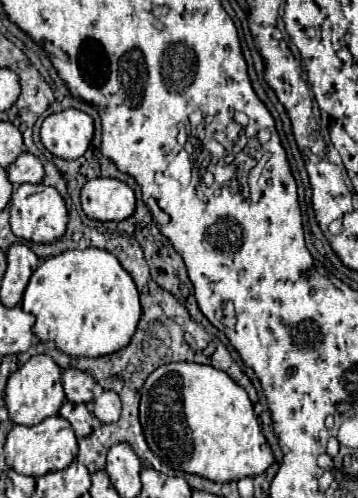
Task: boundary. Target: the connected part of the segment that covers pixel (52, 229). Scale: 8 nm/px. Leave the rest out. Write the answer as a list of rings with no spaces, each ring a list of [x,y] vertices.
[[[20,184],[12,192],[12,200],[10,200],[10,226],[12,226],[12,232],[18,238],[50,244],[50,242],[58,240],[66,232],[66,222],[68,222],[68,210],[66,210],[64,198],[60,196],[60,192],[54,186]]]

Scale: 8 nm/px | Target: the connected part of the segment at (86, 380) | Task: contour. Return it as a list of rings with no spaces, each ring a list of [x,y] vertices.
[[[68,368],[62,374],[62,384],[64,384],[66,398],[70,402],[88,404],[94,398],[96,382],[88,372],[82,372],[82,370],[76,370],[76,368]]]

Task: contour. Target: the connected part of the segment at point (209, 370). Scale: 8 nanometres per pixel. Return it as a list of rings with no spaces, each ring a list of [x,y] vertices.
[[[172,362],[156,368],[140,388],[140,422],[152,452],[174,470],[198,474],[212,482],[232,482],[246,476],[264,474],[274,462],[274,454],[262,434],[252,402],[242,386],[226,372],[204,364]]]

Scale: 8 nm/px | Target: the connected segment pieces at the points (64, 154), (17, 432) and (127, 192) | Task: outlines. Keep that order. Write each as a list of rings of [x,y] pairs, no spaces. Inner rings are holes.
[[[64,110],[60,114],[50,114],[42,122],[40,138],[46,150],[58,158],[80,158],[92,140],[94,124],[86,112]]]
[[[50,416],[36,426],[18,424],[10,430],[6,444],[4,444],[6,464],[10,468],[14,468],[18,474],[26,474],[26,476],[34,476],[34,478],[66,468],[76,458],[76,452],[78,452],[76,436],[72,432],[72,426],[62,416]]]
[[[94,178],[82,188],[82,210],[92,220],[122,222],[134,214],[134,190],[116,178]]]

